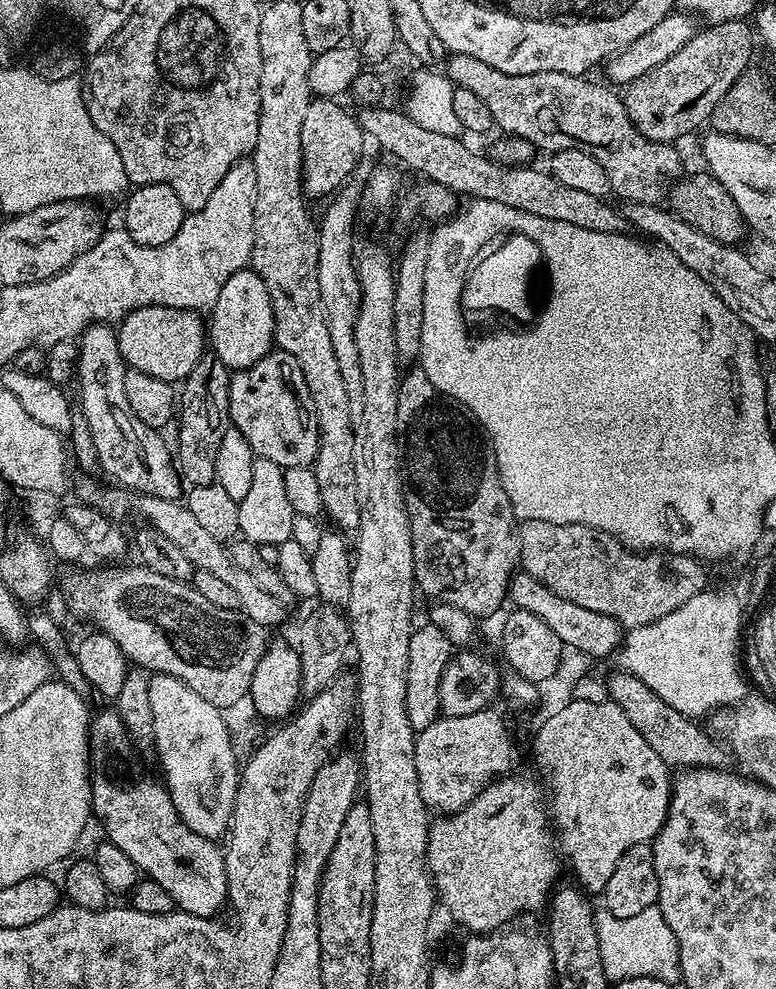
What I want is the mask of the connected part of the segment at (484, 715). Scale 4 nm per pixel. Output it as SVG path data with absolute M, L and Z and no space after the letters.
M493 710L452 717L441 715L426 730L416 732L414 766L418 766L418 790L425 808L436 814L451 814L462 810L489 784L509 775L512 768L512 736L504 720Z

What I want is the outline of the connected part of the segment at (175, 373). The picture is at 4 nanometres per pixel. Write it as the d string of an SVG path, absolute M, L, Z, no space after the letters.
M142 306L119 321L118 350L128 368L175 385L198 366L206 354L206 320L201 313L170 306Z

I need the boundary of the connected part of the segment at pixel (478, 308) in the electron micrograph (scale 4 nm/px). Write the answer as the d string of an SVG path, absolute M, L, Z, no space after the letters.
M510 236L501 239L487 254L481 255L480 259L476 262L476 267L468 274L468 281L464 283L464 298L463 305L469 313L472 312L501 312L504 316L509 316L512 320L528 320L531 321L534 316L534 308L532 312L532 279L536 276L536 271L542 268L542 249L536 245L530 238L525 236Z

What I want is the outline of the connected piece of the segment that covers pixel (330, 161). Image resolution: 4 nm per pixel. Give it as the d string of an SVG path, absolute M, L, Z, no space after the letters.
M313 98L302 122L302 183L305 197L331 197L345 187L348 175L360 164L364 156L366 137L360 121L332 98Z

